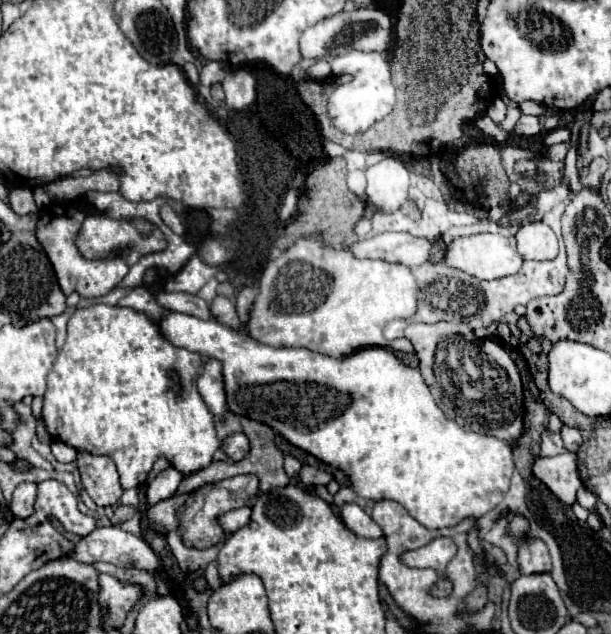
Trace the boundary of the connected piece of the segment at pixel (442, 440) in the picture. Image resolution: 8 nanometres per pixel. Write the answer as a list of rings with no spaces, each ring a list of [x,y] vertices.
[[[178,312],[162,318],[160,328],[172,344],[222,362],[230,412],[272,426],[290,444],[342,470],[350,478],[354,492],[362,498],[400,502],[412,518],[434,530],[456,526],[464,518],[476,520],[484,516],[508,492],[514,472],[510,446],[498,438],[468,432],[446,418],[436,406],[420,370],[402,364],[390,348],[368,346],[344,358],[330,358],[308,348],[272,348],[216,320],[200,320]]]

